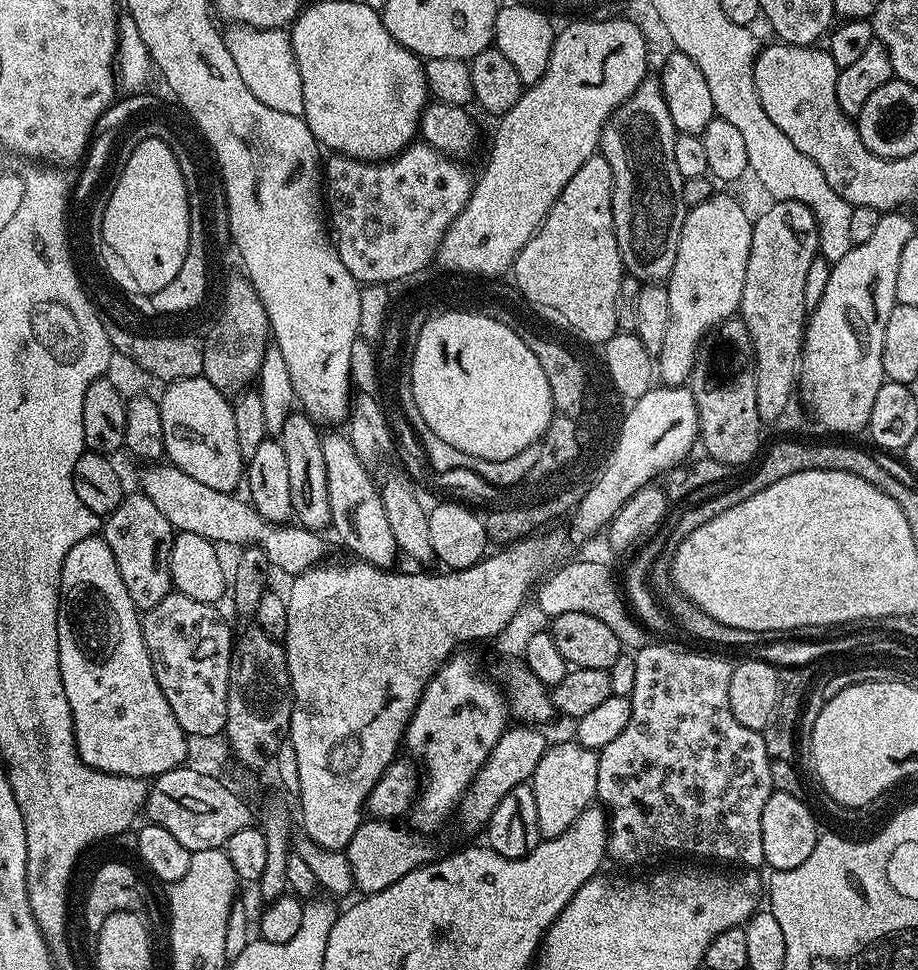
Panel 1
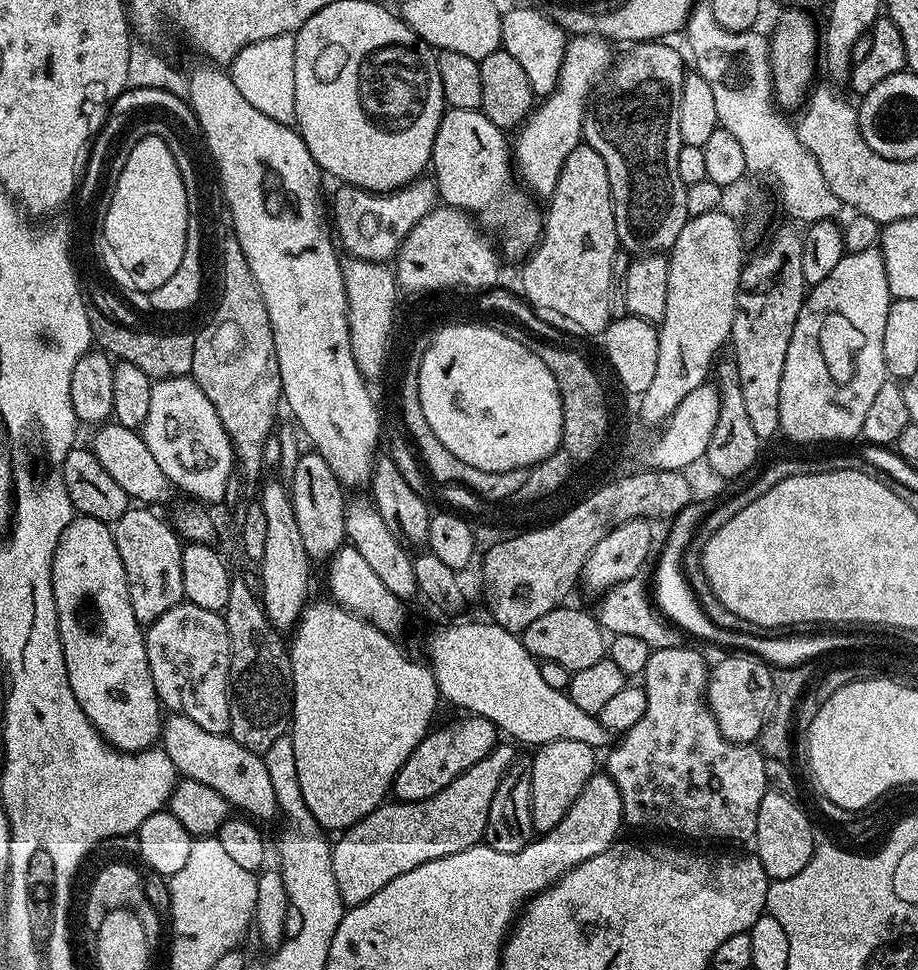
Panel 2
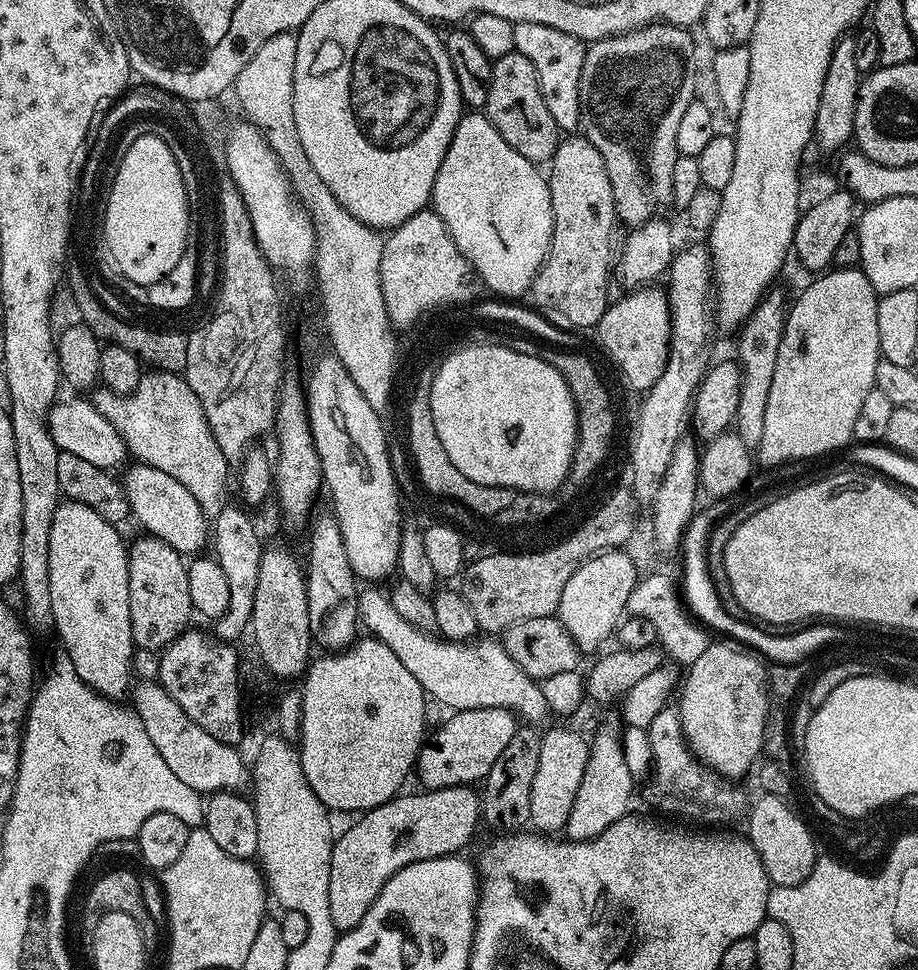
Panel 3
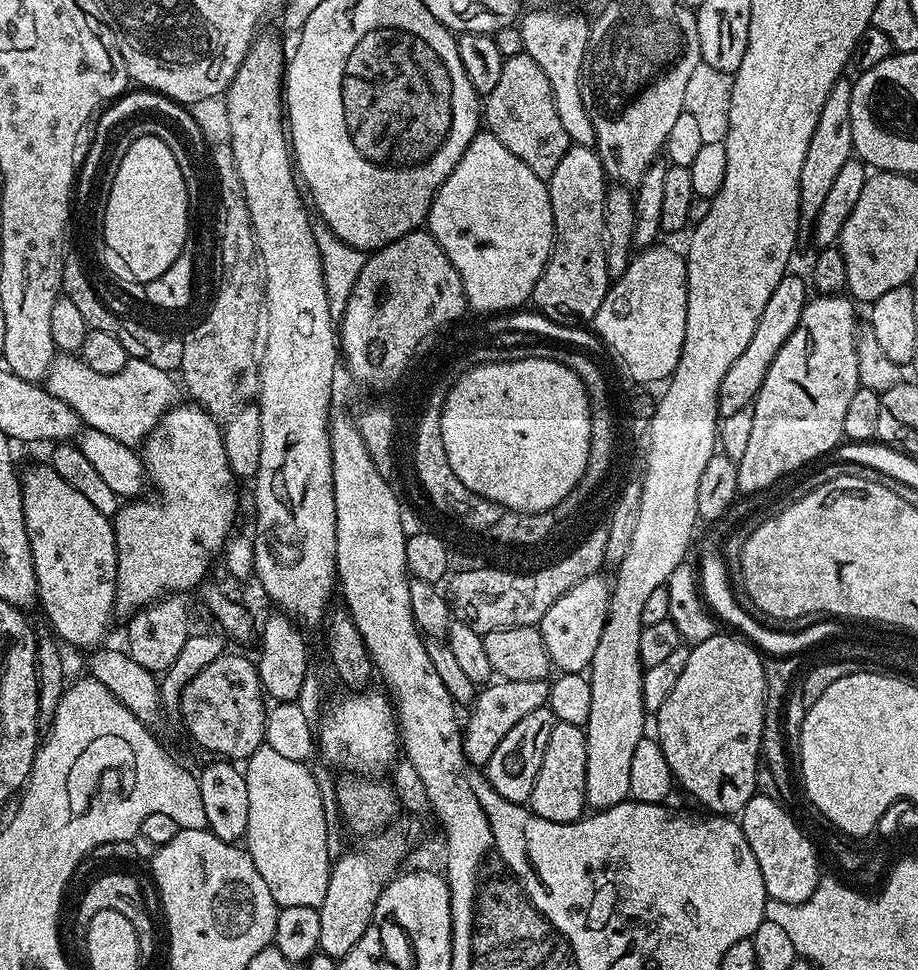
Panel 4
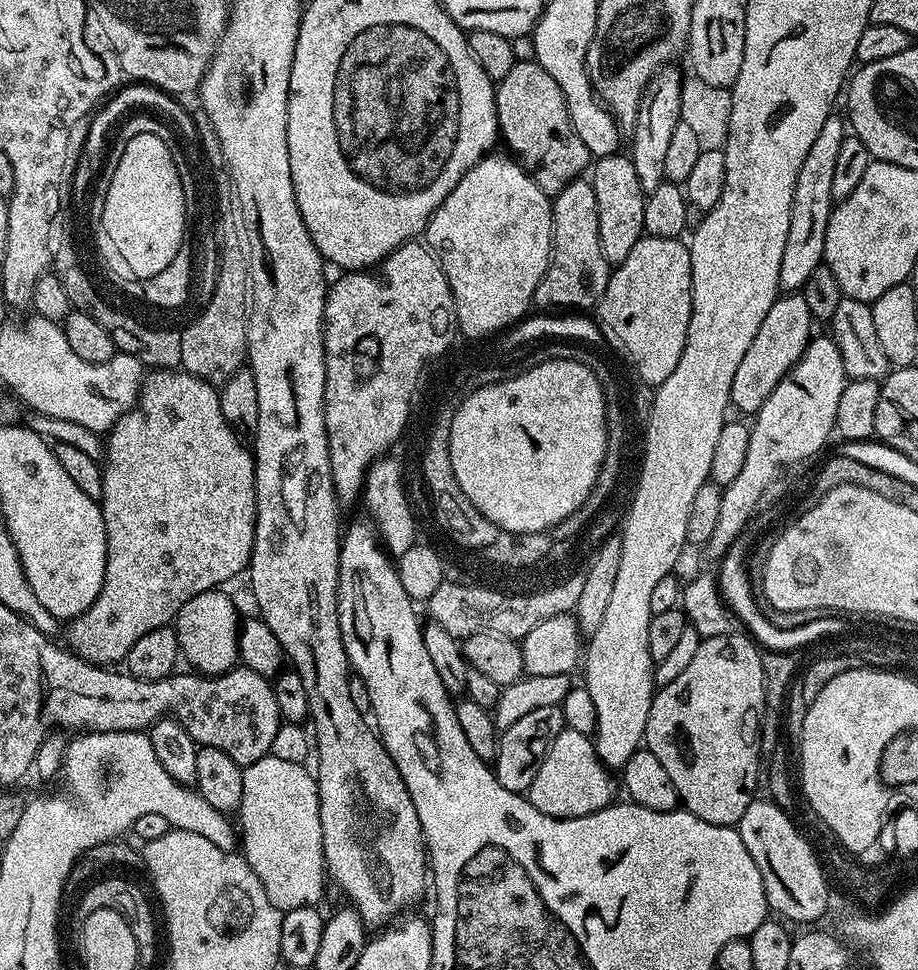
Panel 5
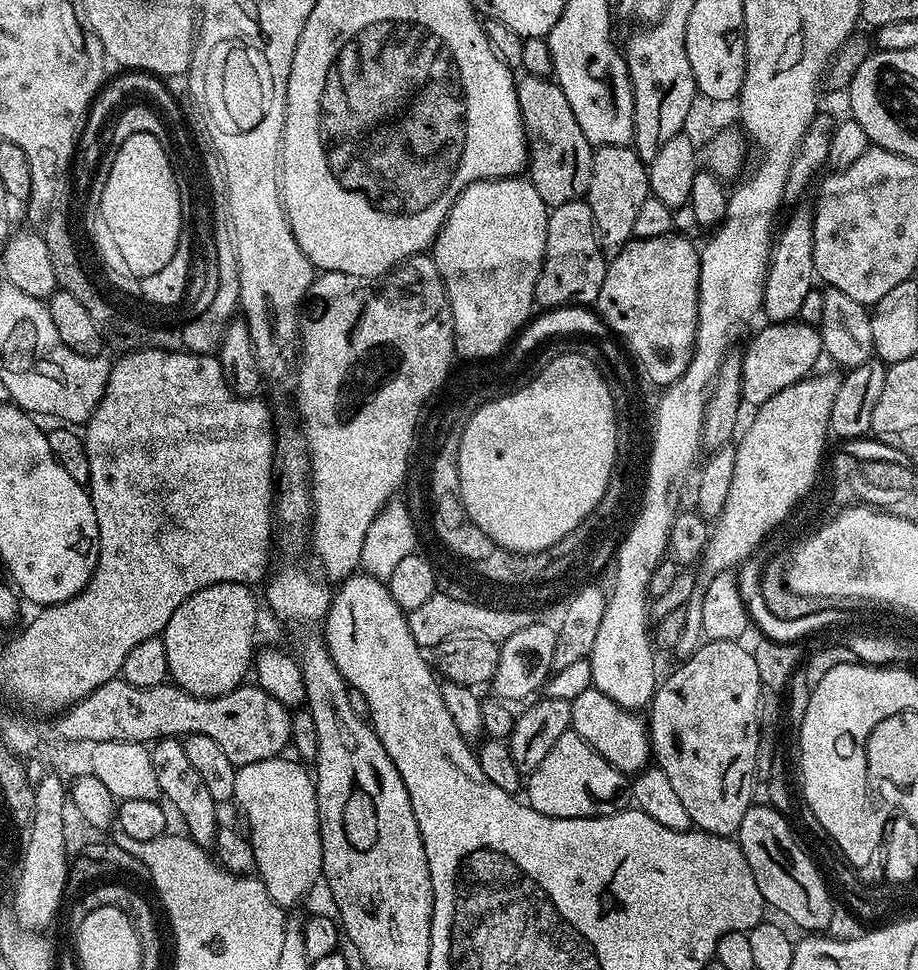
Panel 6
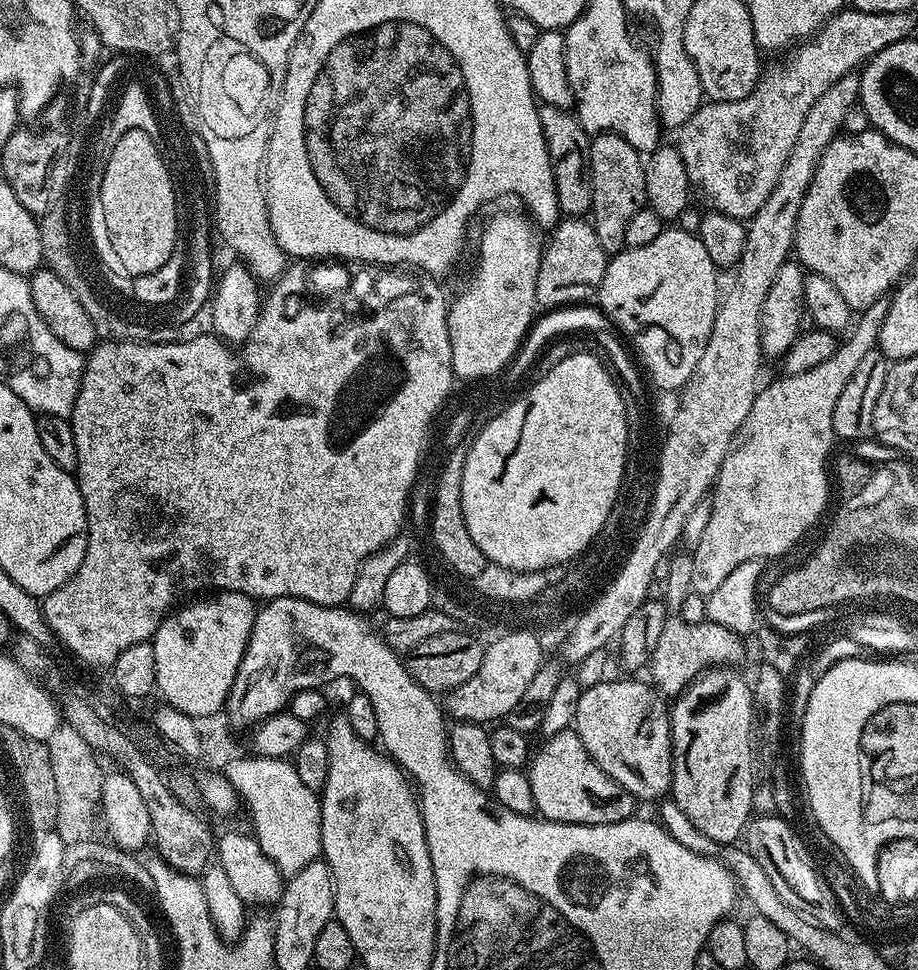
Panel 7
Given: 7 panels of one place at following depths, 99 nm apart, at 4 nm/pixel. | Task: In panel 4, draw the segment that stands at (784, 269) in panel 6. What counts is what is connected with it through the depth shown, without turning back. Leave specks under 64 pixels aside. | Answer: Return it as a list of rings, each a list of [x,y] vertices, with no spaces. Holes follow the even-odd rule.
[[[841,78],[834,82],[830,94],[826,94],[826,103],[822,106],[822,114],[818,114],[818,126],[814,126],[814,138],[810,138],[810,146],[806,146],[806,158],[802,162],[800,175],[800,222],[804,226],[816,223],[816,216],[822,210],[822,202],[826,202],[826,194],[830,185],[842,166],[853,159],[852,127],[850,126],[850,94],[853,81]]]

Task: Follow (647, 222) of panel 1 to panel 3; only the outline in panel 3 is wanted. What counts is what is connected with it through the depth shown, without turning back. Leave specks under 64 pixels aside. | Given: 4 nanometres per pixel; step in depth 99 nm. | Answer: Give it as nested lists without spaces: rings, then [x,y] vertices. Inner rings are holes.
[[[667,23],[647,24],[642,28],[634,29],[632,32],[611,36],[607,40],[599,40],[589,43],[584,53],[584,65],[580,75],[580,128],[582,134],[602,154],[602,162],[606,162],[606,174],[610,174],[610,186],[614,190],[614,202],[616,203],[616,214],[621,225],[628,224],[629,229],[637,228],[639,224],[645,224],[657,219],[664,207],[672,204],[672,191],[674,190],[674,162],[677,158],[676,139],[678,138],[678,126],[686,106],[697,95],[696,92],[696,70],[698,64],[694,59],[693,47],[694,36],[687,27],[680,27]]]

